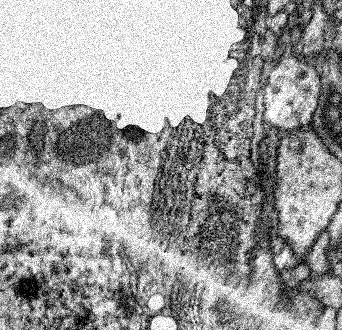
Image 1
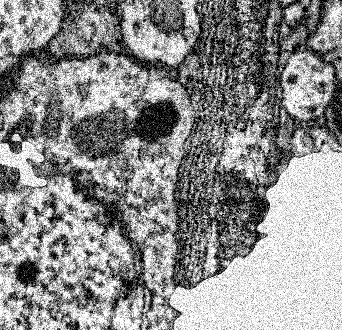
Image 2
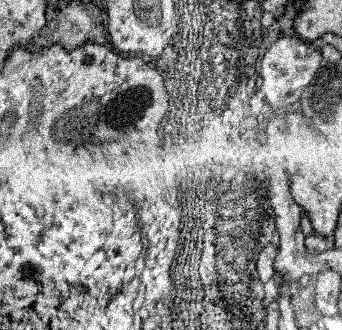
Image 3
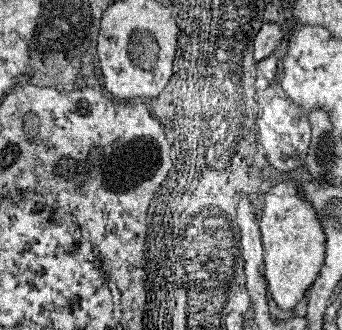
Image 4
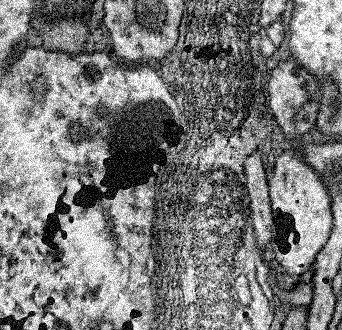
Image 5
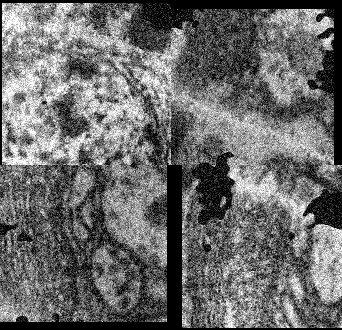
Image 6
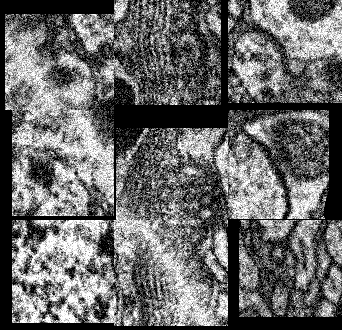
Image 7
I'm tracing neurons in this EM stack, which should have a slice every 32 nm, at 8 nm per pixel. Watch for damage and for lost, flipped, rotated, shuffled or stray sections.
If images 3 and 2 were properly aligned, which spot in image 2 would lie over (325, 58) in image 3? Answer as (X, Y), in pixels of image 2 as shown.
(340, 75)

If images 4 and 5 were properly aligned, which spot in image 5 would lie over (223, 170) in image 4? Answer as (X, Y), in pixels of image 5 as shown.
(232, 133)

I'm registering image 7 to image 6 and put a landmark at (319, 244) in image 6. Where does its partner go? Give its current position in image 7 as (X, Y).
(239, 194)

